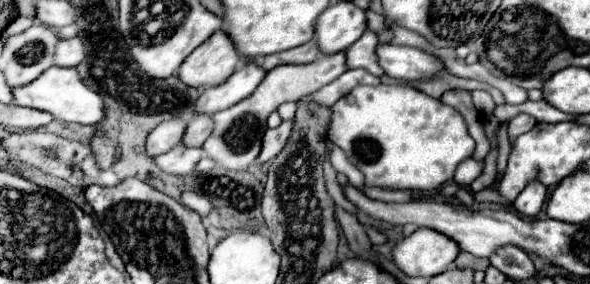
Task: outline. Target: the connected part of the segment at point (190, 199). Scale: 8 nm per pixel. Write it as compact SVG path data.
M184 192L182 194L182 200L180 200L184 206L188 206L190 210L196 210L200 216L208 216L212 212L212 202L206 200L204 196L196 194L196 192Z

